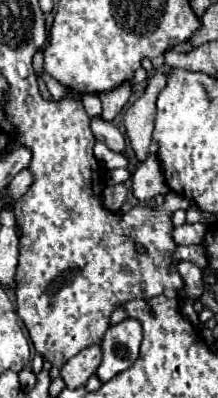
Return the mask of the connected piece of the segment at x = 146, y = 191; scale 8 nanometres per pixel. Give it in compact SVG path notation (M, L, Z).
M148 156L148 160L144 160L136 172L132 174L132 192L140 202L146 202L158 194L166 194L168 186L164 184L164 176L160 170L160 162L156 156Z

